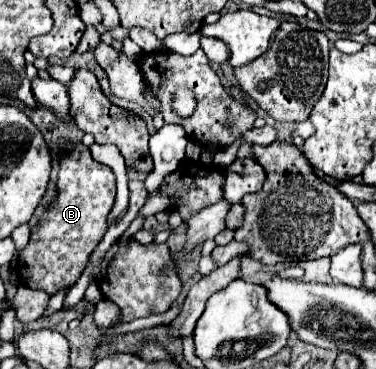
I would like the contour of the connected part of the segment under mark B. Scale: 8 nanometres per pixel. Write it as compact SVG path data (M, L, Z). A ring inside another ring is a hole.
M66 140L60 144L60 172L56 178L56 192L44 216L32 230L30 242L18 252L16 272L20 282L32 290L44 290L48 296L72 288L88 266L90 254L108 230L108 214L114 206L114 198L114 172L108 166L96 162L90 150L80 142Z

